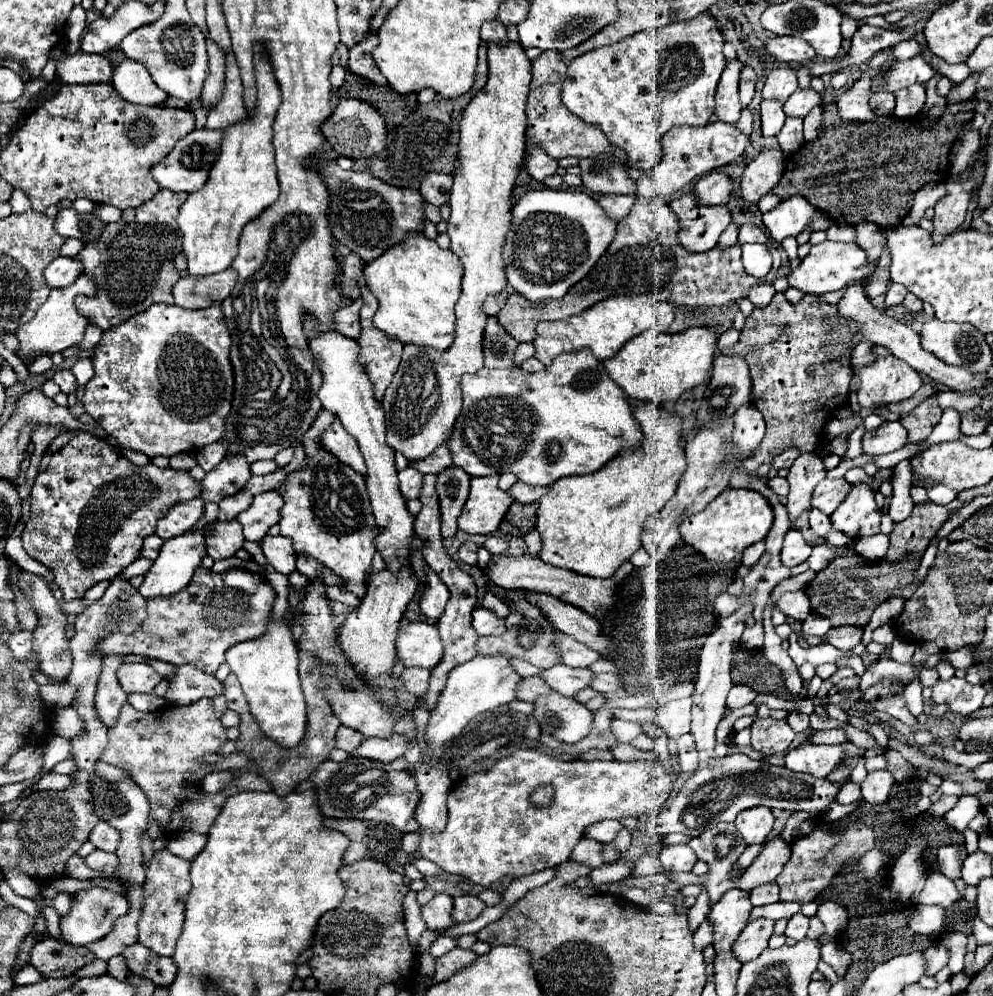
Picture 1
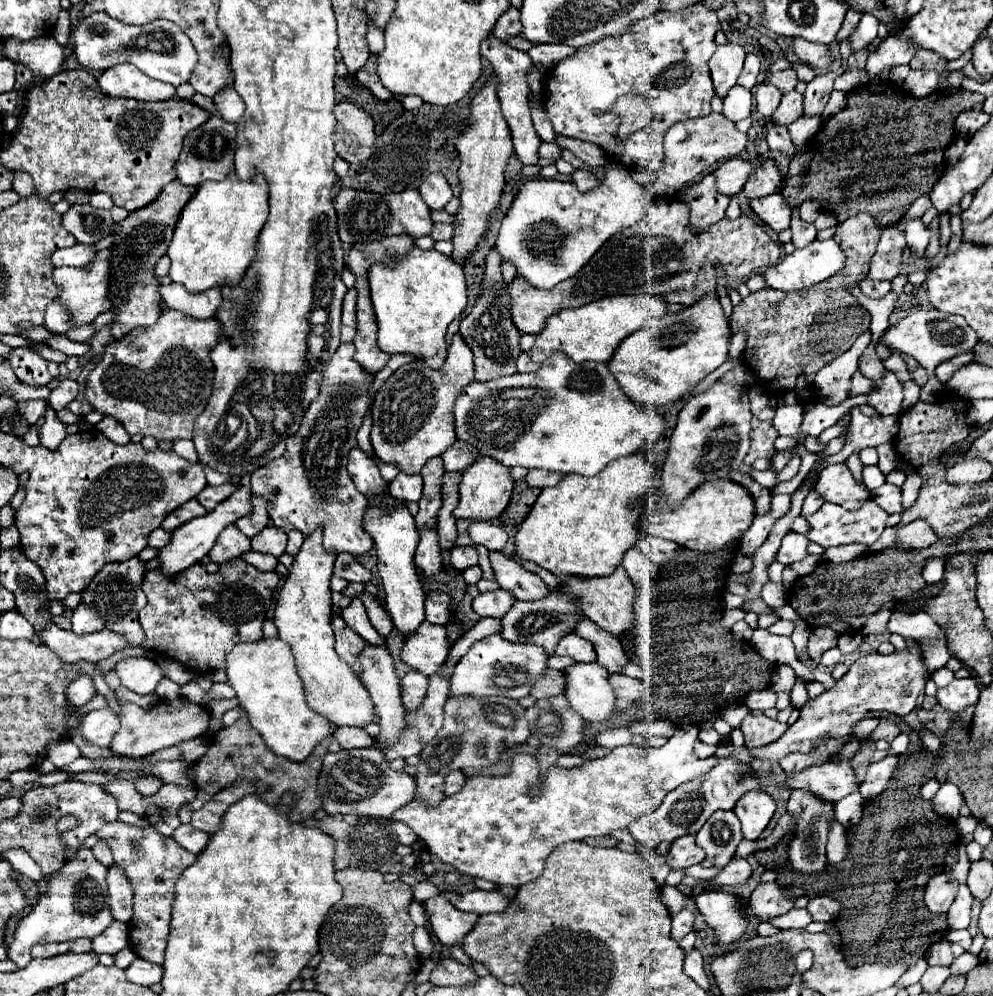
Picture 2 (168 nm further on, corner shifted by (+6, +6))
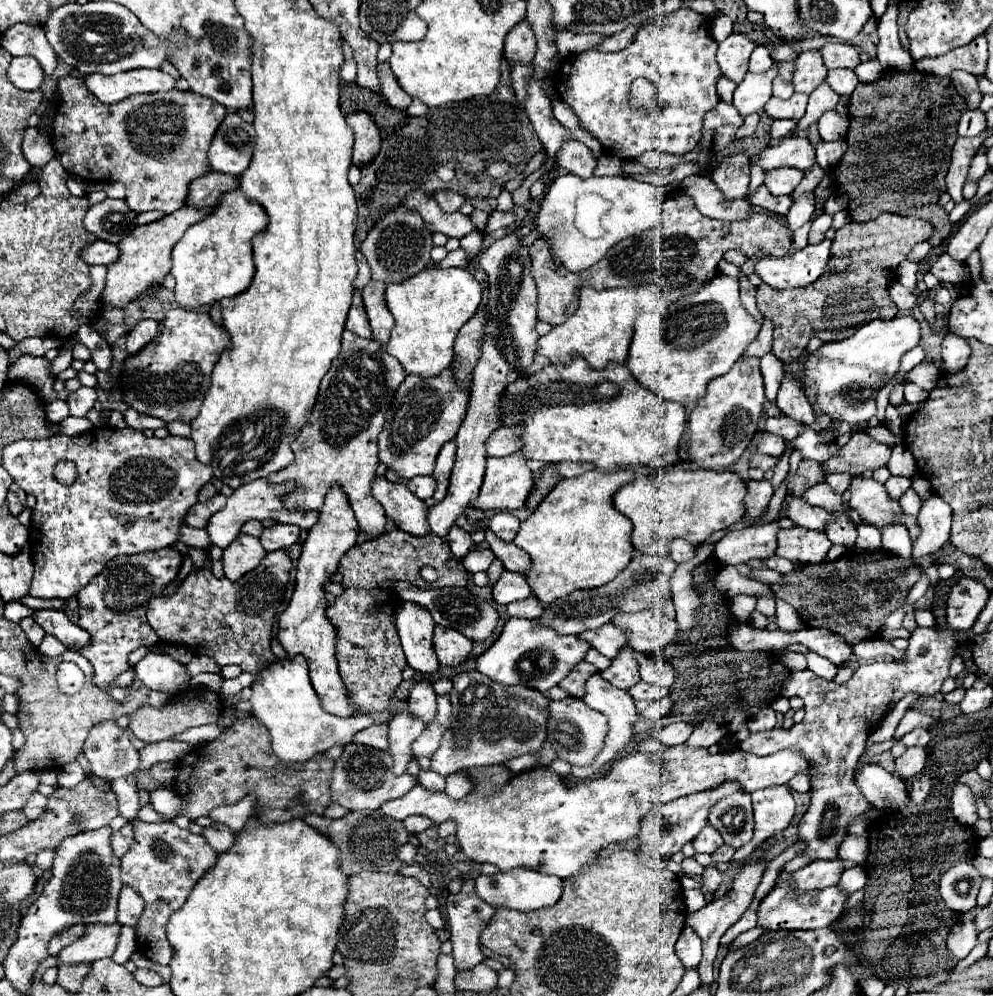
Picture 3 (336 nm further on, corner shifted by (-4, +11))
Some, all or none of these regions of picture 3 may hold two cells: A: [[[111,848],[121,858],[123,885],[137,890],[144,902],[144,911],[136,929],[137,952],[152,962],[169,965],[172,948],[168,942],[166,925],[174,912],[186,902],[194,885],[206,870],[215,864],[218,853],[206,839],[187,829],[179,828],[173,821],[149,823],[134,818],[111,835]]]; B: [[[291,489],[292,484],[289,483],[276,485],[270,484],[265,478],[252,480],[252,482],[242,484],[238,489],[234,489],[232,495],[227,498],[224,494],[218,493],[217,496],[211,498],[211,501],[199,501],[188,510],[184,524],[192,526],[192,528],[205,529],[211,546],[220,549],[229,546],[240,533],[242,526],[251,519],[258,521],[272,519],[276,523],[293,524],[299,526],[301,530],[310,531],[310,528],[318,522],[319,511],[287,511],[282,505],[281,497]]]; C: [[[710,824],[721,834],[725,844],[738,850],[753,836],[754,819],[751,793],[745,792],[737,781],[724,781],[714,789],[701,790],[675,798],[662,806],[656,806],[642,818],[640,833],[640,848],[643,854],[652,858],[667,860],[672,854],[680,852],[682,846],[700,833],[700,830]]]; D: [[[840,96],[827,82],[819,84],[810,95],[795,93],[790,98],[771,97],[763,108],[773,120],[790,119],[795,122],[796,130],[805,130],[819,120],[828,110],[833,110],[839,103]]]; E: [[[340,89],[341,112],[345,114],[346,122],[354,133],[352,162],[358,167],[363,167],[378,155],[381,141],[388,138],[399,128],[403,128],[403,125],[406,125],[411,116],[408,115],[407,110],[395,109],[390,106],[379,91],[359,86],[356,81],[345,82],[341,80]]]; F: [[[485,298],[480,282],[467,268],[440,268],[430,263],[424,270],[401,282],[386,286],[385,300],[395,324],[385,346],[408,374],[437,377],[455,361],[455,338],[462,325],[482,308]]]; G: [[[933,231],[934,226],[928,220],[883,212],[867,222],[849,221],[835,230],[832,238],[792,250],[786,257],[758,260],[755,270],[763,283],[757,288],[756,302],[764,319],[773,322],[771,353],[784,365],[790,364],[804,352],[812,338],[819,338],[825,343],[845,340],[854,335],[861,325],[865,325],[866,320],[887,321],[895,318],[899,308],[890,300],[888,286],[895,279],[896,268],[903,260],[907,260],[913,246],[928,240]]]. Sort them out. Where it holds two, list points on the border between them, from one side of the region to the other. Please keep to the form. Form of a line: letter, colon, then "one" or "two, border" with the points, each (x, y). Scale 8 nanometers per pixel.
A: two, border (129, 822), (133, 831), (132, 840), (127, 850), (121, 856), (121, 859)
B: two, border (227, 498), (225, 504), (208, 519), (204, 526), (205, 528)
C: two, border (744, 791), (724, 796), (709, 811), (707, 815), (709, 823)
D: two, border (809, 95), (804, 114), (795, 123)
E: two, border (345, 115), (357, 110), (365, 111), (377, 125), (382, 139)
F: one
G: two, border (832, 238), (828, 264), (815, 281), (801, 287), (784, 289), (763, 283)

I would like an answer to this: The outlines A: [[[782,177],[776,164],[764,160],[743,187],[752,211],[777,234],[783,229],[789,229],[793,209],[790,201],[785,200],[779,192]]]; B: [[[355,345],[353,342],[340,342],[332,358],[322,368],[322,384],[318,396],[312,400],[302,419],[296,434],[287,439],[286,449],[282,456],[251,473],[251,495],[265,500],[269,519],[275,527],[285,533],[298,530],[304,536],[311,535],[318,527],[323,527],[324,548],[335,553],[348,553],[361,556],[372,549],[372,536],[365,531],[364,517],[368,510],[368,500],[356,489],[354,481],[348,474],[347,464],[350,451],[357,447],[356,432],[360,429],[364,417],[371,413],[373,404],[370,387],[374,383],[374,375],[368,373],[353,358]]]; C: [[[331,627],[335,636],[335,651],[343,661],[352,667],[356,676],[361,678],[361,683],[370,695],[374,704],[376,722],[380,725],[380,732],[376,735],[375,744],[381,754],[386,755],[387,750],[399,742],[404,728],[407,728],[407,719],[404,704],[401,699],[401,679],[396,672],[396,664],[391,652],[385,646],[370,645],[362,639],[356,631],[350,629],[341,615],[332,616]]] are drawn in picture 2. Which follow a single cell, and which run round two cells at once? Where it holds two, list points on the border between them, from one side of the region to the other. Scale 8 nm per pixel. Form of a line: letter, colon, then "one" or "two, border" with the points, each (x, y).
A: two, border (778, 192), (763, 196), (749, 199)
B: one
C: two, border (369, 644), (358, 655), (361, 677)

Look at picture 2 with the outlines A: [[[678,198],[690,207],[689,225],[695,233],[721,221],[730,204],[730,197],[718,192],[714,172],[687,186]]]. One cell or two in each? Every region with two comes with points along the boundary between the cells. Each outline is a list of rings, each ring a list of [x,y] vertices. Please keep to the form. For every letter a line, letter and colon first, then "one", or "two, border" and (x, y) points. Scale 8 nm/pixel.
A: one

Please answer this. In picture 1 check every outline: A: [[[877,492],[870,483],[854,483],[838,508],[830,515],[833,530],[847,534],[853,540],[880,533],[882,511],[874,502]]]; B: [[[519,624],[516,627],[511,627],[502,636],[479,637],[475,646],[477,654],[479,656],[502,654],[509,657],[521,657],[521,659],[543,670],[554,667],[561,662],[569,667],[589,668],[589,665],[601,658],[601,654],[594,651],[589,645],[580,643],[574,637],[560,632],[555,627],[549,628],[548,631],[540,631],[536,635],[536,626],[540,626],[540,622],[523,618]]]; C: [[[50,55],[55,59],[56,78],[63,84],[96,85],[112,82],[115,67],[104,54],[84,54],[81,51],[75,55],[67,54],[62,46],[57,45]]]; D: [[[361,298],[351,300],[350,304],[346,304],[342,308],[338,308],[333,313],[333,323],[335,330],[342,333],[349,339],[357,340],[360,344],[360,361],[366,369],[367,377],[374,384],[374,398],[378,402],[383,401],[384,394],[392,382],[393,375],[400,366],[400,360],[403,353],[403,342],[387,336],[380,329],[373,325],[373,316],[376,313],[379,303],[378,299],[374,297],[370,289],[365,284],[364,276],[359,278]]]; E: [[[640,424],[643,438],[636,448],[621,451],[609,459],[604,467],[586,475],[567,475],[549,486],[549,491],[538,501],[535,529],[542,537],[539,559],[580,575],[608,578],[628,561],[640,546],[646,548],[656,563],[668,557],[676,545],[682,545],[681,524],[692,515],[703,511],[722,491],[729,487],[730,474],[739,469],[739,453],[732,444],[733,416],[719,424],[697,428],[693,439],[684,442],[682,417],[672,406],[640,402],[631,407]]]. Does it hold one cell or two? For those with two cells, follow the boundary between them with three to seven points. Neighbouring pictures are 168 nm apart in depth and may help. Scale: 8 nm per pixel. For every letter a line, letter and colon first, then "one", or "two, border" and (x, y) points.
A: one
B: two, border (552, 628), (552, 641), (560, 654), (561, 661)
C: one
D: two, border (362, 298), (362, 304), (358, 313), (360, 331), (357, 339)
E: two, border (684, 442), (686, 466), (675, 492), (662, 508), (642, 525), (642, 545)

